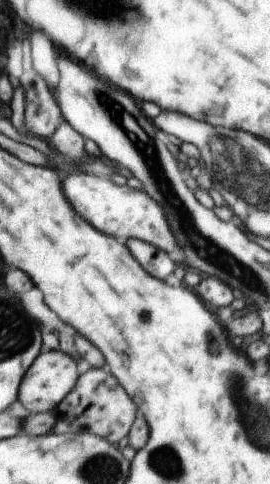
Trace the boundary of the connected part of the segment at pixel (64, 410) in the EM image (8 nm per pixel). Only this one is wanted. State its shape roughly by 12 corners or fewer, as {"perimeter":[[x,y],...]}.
{"perimeter":[[86,367],[54,433],[128,436],[136,406],[119,380]]}

